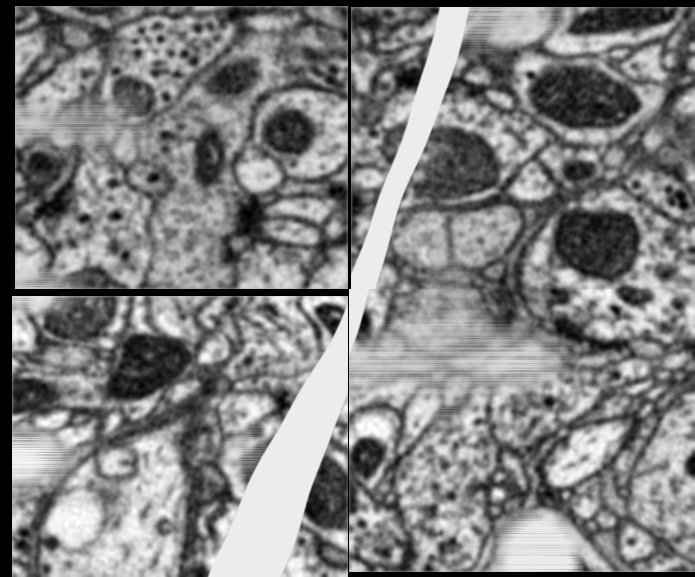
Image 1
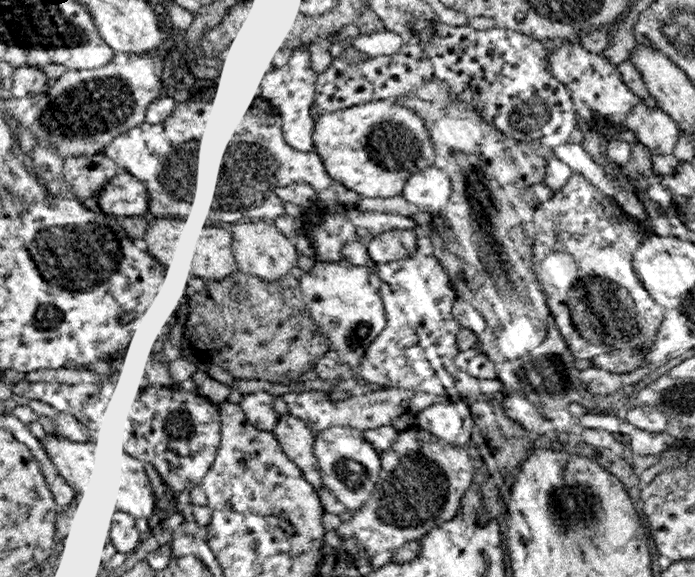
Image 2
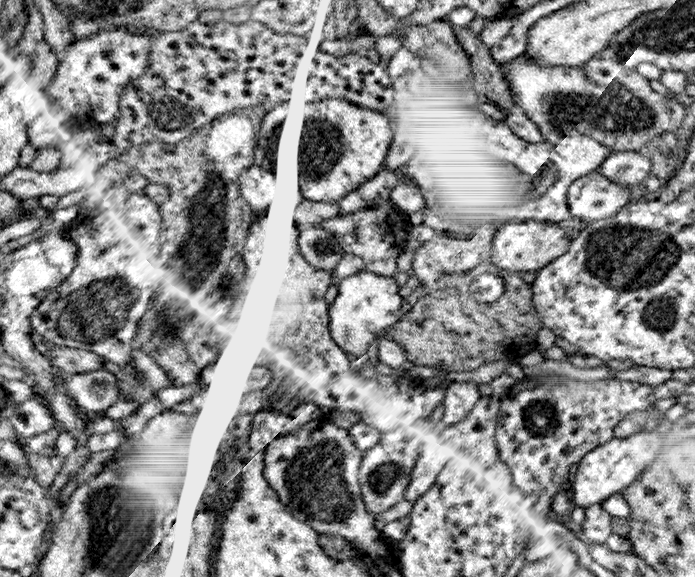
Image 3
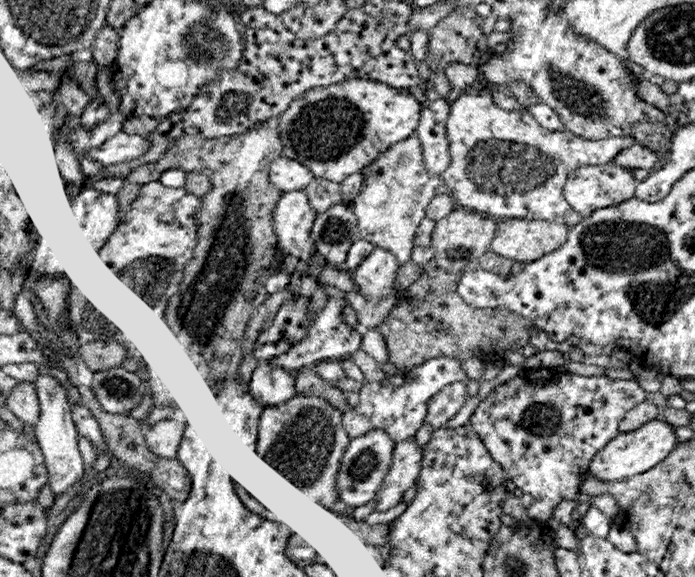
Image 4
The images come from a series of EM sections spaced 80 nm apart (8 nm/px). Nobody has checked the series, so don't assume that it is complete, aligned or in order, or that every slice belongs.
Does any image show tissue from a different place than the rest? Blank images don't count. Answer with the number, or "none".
none

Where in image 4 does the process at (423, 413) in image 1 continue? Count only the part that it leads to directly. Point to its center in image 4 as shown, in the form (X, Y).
(406, 463)

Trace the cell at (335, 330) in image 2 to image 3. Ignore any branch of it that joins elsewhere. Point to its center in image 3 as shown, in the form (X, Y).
(369, 303)

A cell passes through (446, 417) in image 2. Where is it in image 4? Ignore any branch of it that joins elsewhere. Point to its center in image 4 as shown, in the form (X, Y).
(270, 384)

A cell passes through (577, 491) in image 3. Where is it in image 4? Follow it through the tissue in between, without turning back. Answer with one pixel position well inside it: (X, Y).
(634, 452)

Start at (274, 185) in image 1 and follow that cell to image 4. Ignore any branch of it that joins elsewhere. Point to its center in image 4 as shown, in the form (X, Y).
(289, 175)

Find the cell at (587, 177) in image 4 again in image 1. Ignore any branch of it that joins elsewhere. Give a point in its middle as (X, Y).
(533, 184)

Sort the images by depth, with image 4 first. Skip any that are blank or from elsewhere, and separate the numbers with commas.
4, 3, 2, 1

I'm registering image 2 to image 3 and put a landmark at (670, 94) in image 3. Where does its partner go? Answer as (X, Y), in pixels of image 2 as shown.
(38, 91)

